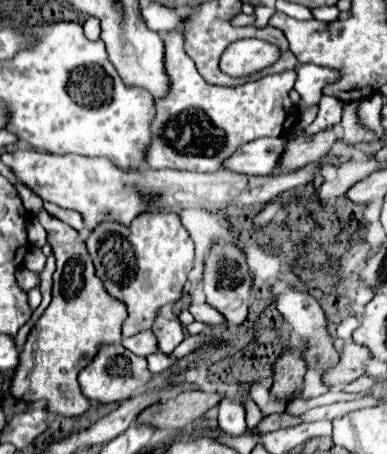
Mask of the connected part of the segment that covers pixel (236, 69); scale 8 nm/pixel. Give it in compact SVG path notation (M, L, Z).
M238 40L226 48L220 58L220 68L230 76L244 76L270 66L280 56L280 50L274 44L264 40Z

